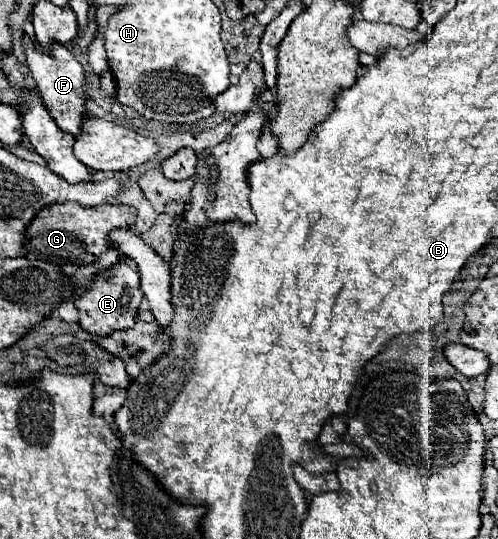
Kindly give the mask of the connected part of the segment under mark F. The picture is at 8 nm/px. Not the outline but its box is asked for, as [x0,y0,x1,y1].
[23,37,87,137]

